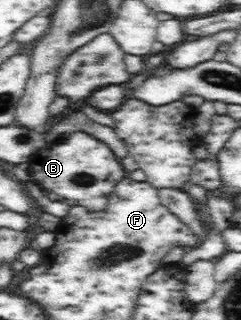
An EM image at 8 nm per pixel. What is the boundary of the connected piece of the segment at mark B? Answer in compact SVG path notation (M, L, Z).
M83 132L71 134L65 139L59 140L57 144L50 144L49 146L35 151L29 160L29 176L30 180L35 182L46 194L55 194L55 200L67 203L69 206L82 206L87 210L105 210L105 194L113 188L113 182L119 182L125 176L125 170L117 156L111 152L111 148L89 136Z

